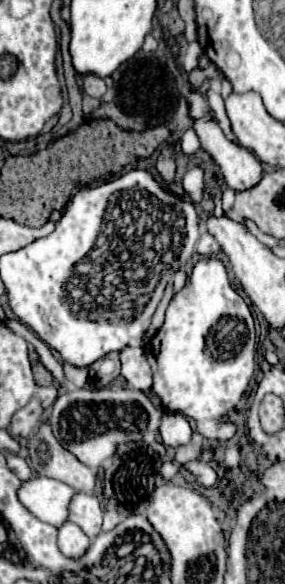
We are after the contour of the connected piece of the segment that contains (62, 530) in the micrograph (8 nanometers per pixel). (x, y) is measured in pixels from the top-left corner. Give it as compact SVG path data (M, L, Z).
M66 521L58 527L58 549L66 557L80 557L80 553L86 553L88 545L90 545L90 539L78 525L72 525L70 521Z

